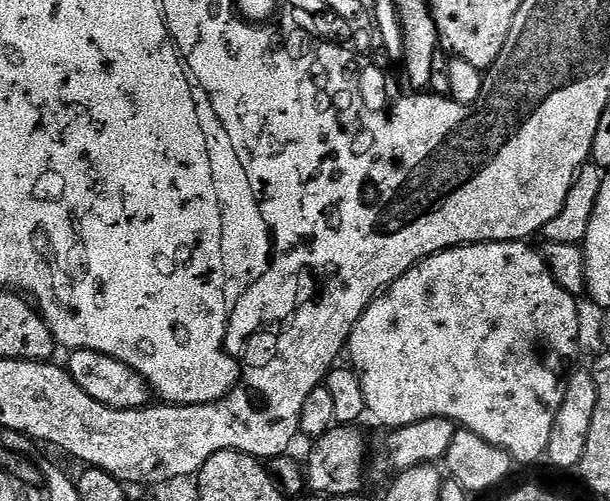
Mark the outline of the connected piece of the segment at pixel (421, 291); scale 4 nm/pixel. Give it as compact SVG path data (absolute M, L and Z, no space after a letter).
M488 240L485 244L460 244L458 248L447 248L405 269L399 279L369 303L367 310L353 325L347 357L363 386L363 398L370 417L373 415L379 423L386 424L386 429L392 430L414 424L423 418L442 416L509 453L518 465L533 464L540 456L542 459L548 453L553 423L559 414L559 406L563 406L565 401L566 380L575 368L573 359L577 356L577 339L581 336L581 316L577 313L575 296L557 284L545 257L531 245L523 240Z

